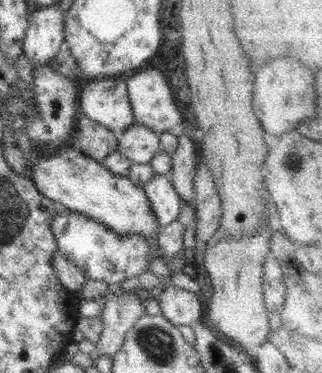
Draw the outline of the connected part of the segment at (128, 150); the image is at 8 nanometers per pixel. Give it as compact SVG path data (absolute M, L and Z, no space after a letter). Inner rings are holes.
M136 123L123 130L117 151L135 164L149 164L162 152L157 133Z

